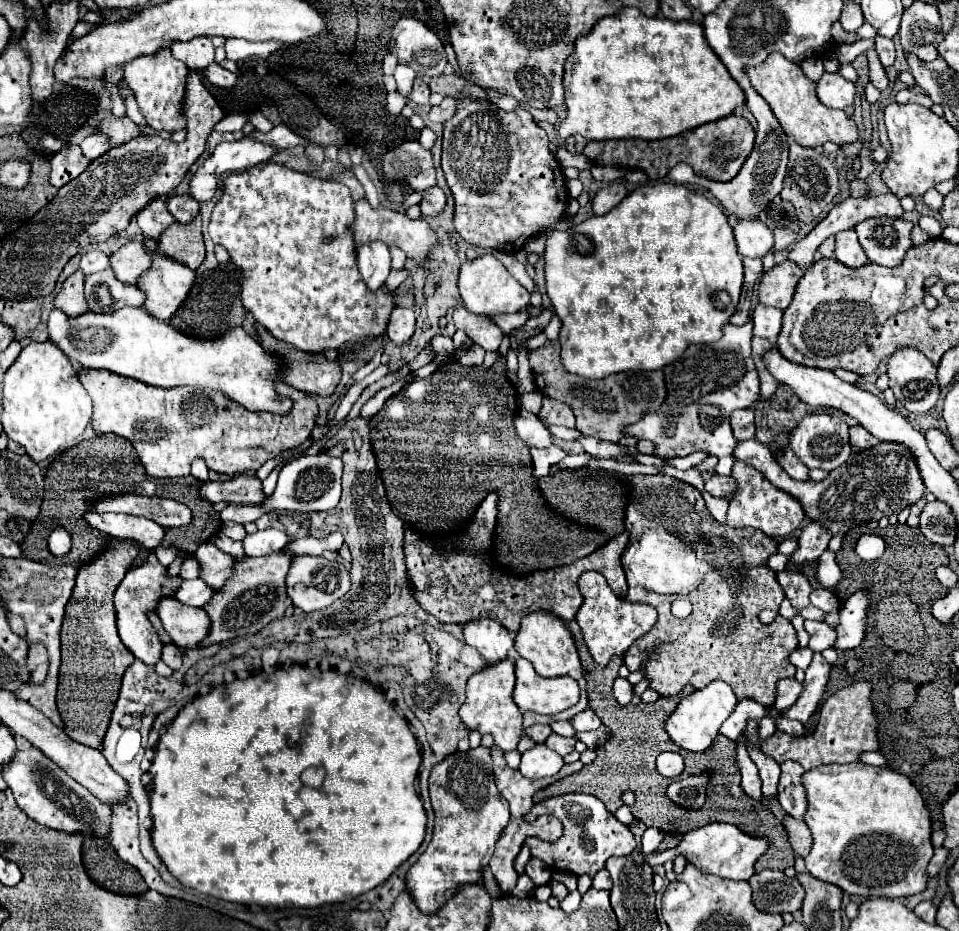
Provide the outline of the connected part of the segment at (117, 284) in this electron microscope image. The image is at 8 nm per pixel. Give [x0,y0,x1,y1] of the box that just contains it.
[84,268,146,312]

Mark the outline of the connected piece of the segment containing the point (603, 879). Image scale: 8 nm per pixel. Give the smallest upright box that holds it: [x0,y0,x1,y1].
[592,870,612,890]

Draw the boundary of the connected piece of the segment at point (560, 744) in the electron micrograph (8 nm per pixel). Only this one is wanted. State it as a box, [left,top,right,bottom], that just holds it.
[544,734,576,756]

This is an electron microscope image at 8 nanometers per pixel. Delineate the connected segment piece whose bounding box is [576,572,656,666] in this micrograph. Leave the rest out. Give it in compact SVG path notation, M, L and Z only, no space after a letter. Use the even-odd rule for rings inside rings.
M586 572L580 576L580 590L584 592L584 604L576 614L576 620L582 628L584 640L590 648L592 658L606 666L612 656L624 658L626 652L632 648L634 640L638 640L642 634L650 632L650 628L656 624L656 608L648 604L632 604L624 598L618 598L610 592L610 586L604 582L604 576L598 572Z

